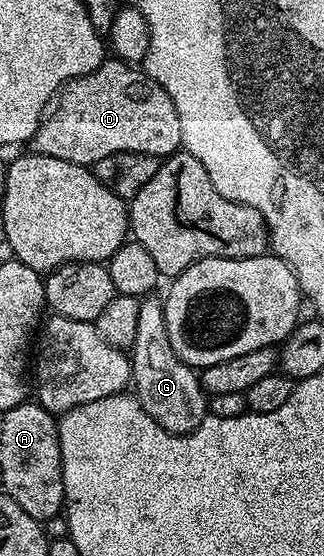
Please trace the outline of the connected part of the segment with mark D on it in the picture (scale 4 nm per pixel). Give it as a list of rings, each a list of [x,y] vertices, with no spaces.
[[[116,57],[106,58],[105,62],[97,66],[97,70],[87,73],[78,79],[70,79],[55,96],[55,102],[48,108],[47,114],[42,118],[39,129],[33,135],[31,140],[31,151],[34,155],[46,155],[47,157],[59,157],[59,161],[71,161],[78,163],[80,167],[89,167],[103,161],[105,157],[111,157],[121,153],[131,154],[151,154],[158,157],[168,157],[174,151],[181,147],[181,130],[179,129],[179,113],[175,113],[175,101],[171,101],[171,97],[167,93],[167,89],[163,89],[163,85],[159,85],[159,81],[155,81],[140,66],[127,63]]]

